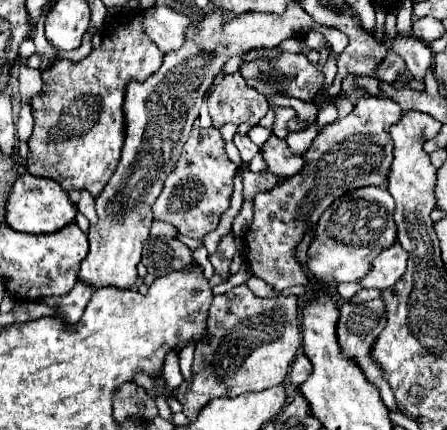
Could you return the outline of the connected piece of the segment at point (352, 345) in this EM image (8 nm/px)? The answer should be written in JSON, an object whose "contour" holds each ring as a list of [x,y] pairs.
{"contour":[[[381,298],[369,300],[365,304],[351,304],[351,302],[341,304],[341,316],[339,316],[339,322],[337,322],[337,340],[339,340],[341,356],[345,356],[347,360],[355,360],[359,364],[359,368],[367,374],[367,380],[371,384],[375,384],[377,390],[381,392],[381,398],[383,398],[385,406],[391,412],[397,412],[399,408],[397,408],[397,402],[393,398],[393,392],[391,392],[389,384],[385,382],[385,378],[381,376],[381,370],[377,368],[377,364],[373,364],[373,358],[369,356],[369,348],[371,348],[373,340],[379,336],[379,332],[383,328],[385,328],[385,306],[383,306]]]}

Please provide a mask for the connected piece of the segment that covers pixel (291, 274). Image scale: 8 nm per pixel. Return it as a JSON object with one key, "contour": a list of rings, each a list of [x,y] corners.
{"contour":[[[363,96],[353,112],[319,130],[311,148],[301,154],[305,166],[299,174],[283,178],[275,188],[255,196],[255,218],[245,232],[247,262],[251,272],[275,290],[307,286],[309,278],[297,260],[297,246],[331,202],[349,190],[383,186],[393,162],[393,138],[389,128],[399,122],[403,110],[393,100]]]}

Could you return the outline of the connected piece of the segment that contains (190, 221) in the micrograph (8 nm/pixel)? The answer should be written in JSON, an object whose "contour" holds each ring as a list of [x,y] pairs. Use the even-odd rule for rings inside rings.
{"contour":[[[193,128],[189,140],[183,146],[183,154],[177,168],[165,178],[163,192],[153,204],[155,220],[173,224],[181,234],[189,238],[203,238],[217,228],[221,214],[229,208],[233,192],[233,178],[237,164],[225,154],[225,140],[217,128]]]}

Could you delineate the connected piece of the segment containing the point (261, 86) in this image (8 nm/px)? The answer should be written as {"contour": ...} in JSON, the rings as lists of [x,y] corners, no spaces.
{"contour":[[[285,52],[271,60],[255,60],[249,64],[241,64],[241,72],[245,72],[245,80],[249,80],[249,84],[253,84],[253,88],[257,88],[265,98],[273,94],[287,94],[303,102],[313,102],[325,84],[323,64],[323,60],[319,60],[319,64],[311,64],[303,54]]]}

